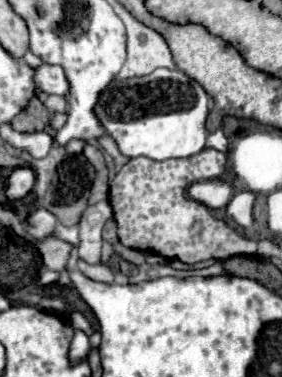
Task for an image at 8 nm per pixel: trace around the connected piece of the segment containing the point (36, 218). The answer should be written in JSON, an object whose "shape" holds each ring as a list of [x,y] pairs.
{"shape":[[[41,208],[41,210],[33,212],[33,214],[27,218],[27,232],[29,232],[33,238],[43,238],[43,236],[53,234],[55,224],[57,224],[55,214],[51,214],[49,210],[43,210],[43,208]]]}

